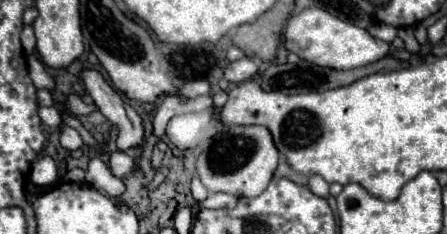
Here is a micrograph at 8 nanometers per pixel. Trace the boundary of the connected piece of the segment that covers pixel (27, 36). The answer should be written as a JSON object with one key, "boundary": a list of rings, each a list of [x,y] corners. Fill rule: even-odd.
{"boundary":[[[30,25],[24,27],[22,35],[20,35],[20,41],[22,41],[22,47],[26,51],[26,55],[34,53],[34,47],[36,47],[36,37],[34,37],[34,29]]]}

